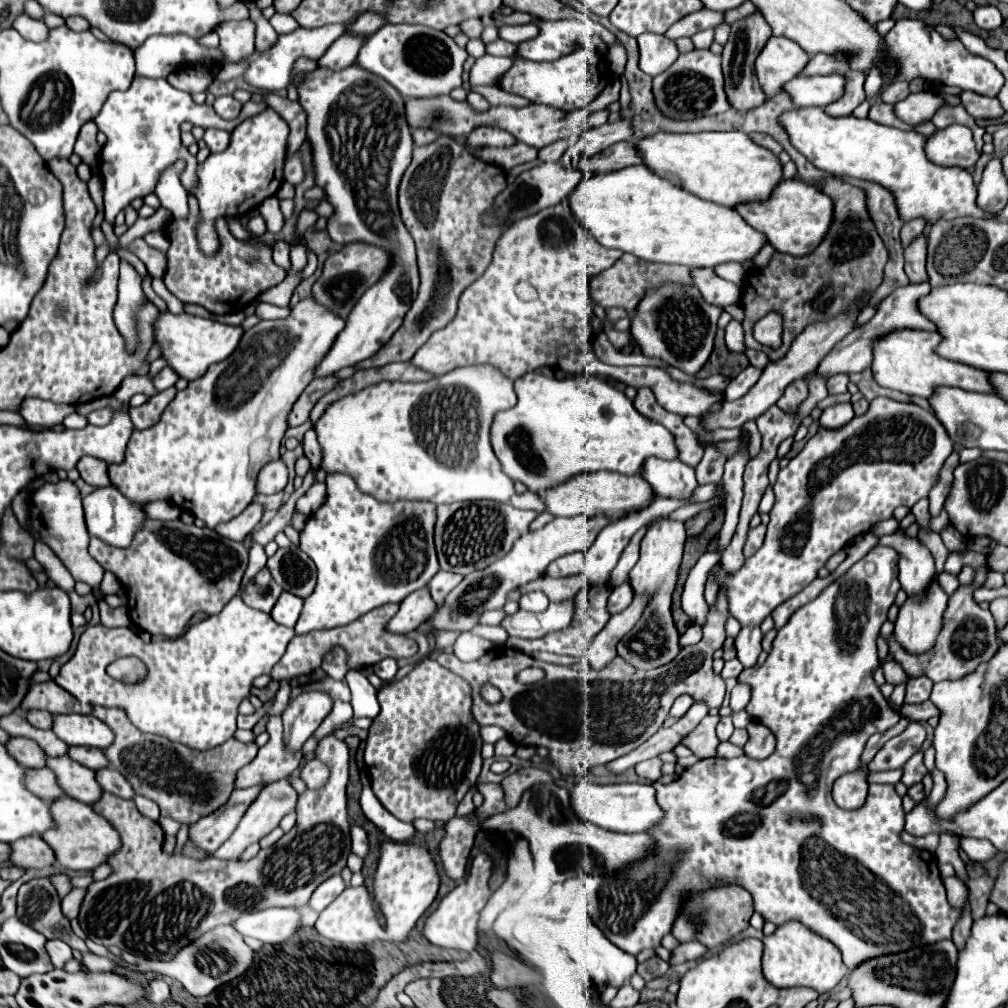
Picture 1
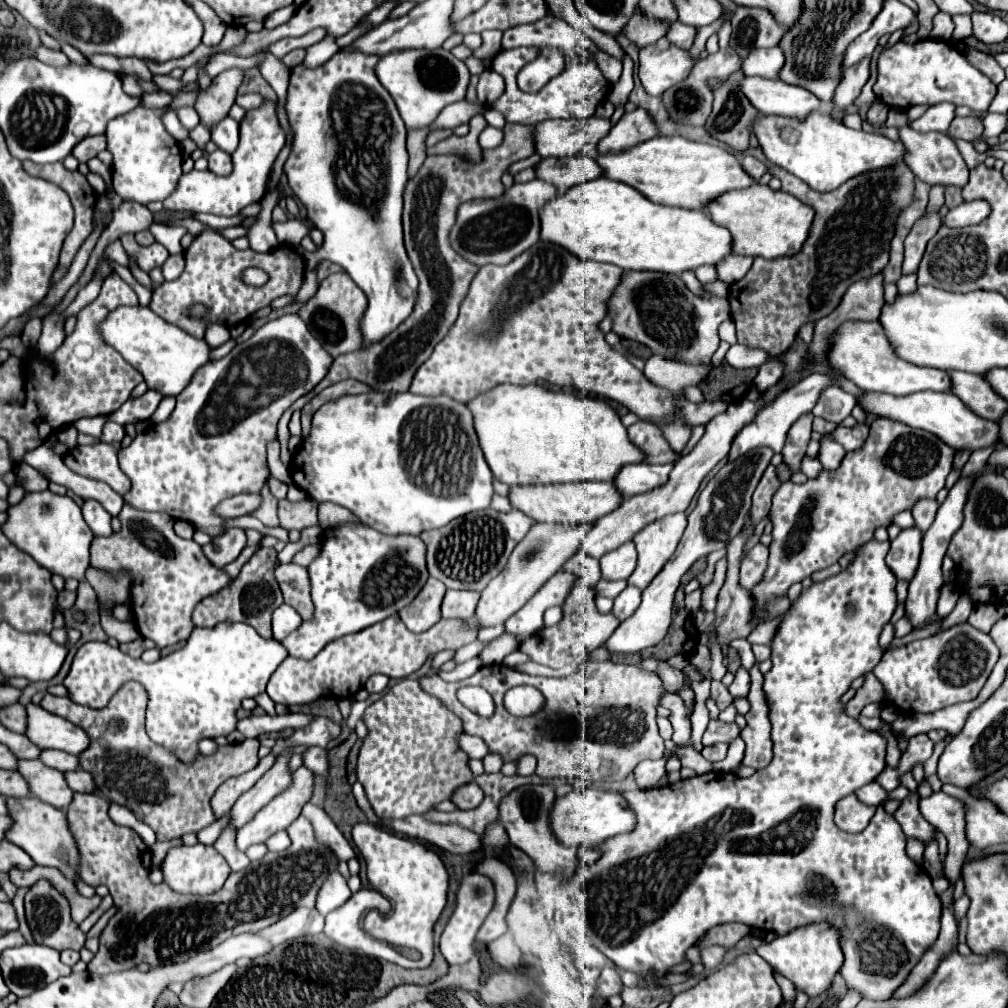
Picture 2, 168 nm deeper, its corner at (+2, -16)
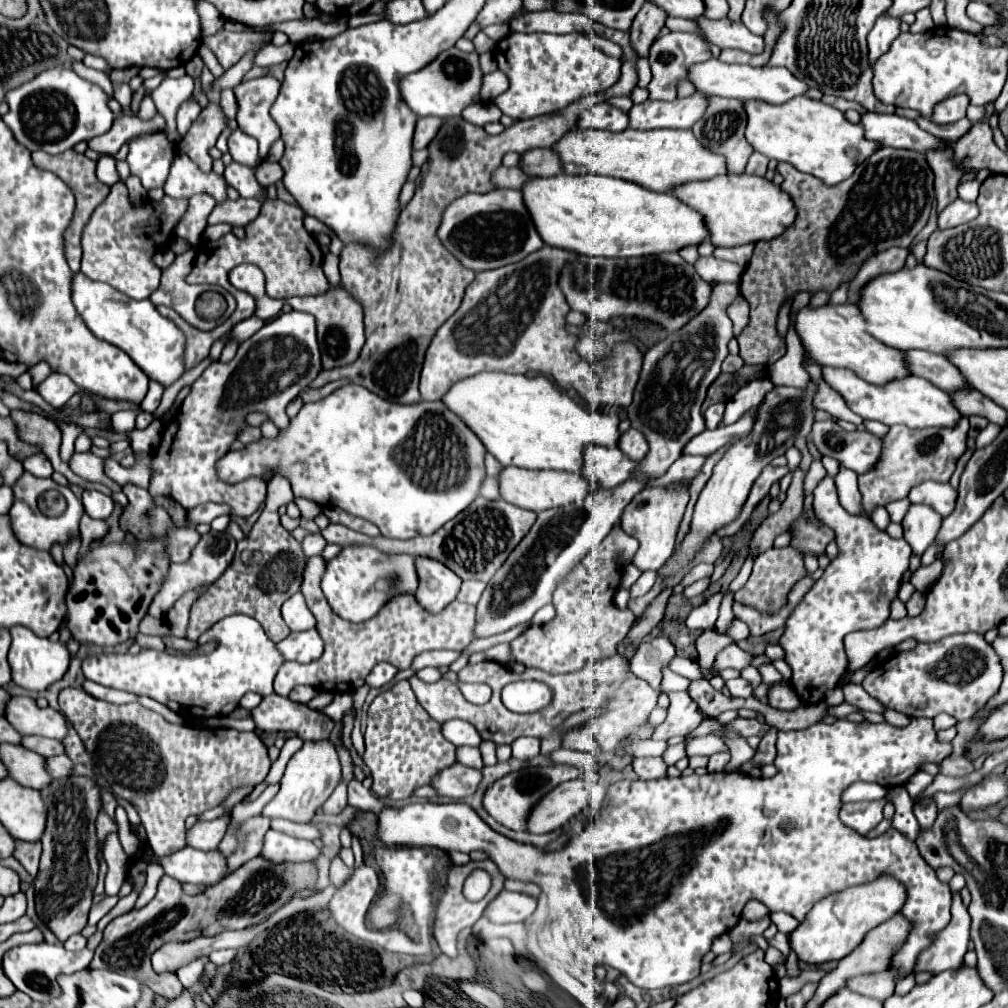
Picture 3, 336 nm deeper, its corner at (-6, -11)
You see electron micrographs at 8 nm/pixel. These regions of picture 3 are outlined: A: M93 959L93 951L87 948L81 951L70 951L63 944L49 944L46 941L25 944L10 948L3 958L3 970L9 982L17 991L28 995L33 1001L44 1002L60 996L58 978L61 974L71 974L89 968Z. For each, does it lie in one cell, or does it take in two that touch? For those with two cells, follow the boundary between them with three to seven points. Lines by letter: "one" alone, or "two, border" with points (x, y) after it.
A: one

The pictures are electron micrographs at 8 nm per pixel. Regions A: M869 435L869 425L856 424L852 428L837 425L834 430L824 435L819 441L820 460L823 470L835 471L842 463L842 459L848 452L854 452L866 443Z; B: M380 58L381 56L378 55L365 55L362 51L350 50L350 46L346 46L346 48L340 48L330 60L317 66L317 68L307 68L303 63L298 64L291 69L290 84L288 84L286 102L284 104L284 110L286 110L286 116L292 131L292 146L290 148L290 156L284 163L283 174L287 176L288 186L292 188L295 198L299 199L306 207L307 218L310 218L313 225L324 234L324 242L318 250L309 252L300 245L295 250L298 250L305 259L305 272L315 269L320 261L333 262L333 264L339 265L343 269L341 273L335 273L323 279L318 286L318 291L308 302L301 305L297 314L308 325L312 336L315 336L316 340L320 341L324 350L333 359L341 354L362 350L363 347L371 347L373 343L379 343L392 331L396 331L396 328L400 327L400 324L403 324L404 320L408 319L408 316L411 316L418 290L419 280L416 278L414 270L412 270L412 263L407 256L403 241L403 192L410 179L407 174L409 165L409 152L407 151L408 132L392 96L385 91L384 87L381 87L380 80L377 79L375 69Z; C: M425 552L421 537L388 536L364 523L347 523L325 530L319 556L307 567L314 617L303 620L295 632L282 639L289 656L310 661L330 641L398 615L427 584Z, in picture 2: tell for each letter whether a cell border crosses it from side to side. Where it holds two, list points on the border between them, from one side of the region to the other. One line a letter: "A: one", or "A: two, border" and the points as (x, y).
A: two, border (828, 436), (838, 443), (847, 452)
B: two, border (343, 271), (365, 295), (366, 307), (360, 318), (360, 345), (362, 347)
C: one

